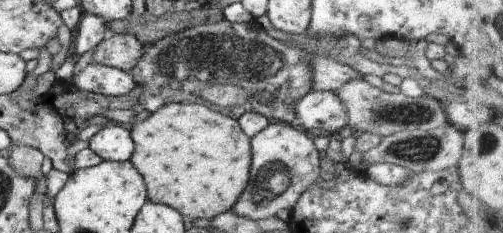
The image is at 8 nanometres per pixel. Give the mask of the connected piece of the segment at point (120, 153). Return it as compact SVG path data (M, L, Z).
M118 123L103 126L89 139L89 145L103 160L125 162L131 158L135 143L131 136L130 126Z

